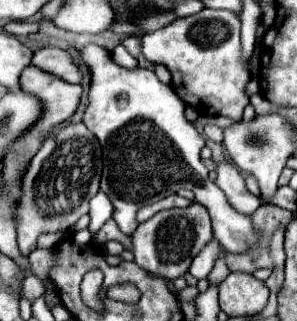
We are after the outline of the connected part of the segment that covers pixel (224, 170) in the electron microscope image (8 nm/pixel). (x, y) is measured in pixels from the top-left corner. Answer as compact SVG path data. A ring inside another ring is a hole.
M222 162L216 166L216 184L224 190L224 194L228 196L230 204L244 214L252 214L262 202L258 196L250 194L246 188L246 182L240 174L240 170L236 166L232 166L230 162Z

